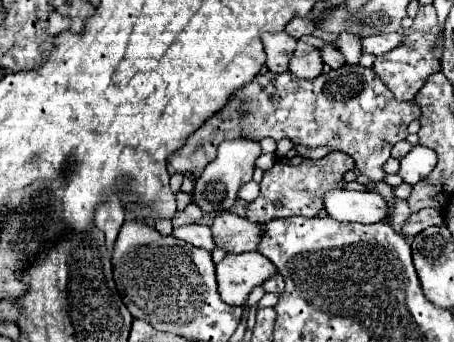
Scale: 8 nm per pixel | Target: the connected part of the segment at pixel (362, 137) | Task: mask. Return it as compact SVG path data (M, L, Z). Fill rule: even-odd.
M343 64L337 70L329 70L319 74L313 80L301 80L291 72L283 72L283 74L275 74L275 72L267 72L267 74L259 74L255 76L249 84L245 84L243 88L239 88L239 92L235 92L235 96L231 96L231 100L227 102L225 108L221 108L219 112L215 112L201 128L197 128L185 142L185 146L181 150L177 150L171 158L169 158L169 172L181 172L185 176L197 178L201 168L205 164L209 164L215 158L217 146L223 140L237 140L237 138L247 138L247 140L255 140L259 142L261 138L271 136L273 140L281 140L281 138L289 138L295 146L303 144L309 148L317 148L317 146L327 146L331 152L343 152L347 156L353 158L355 168L365 174L371 182L365 184L367 190L377 192L385 198L387 202L387 222L391 220L393 212L395 212L395 192L393 186L389 186L385 182L385 162L389 160L389 152L393 148L393 144L397 144L399 140L405 140L407 136L407 126L417 120L421 116L421 108L415 100L411 102L399 102L395 100L395 96L391 94L391 90L379 80L379 76L373 72L373 68L365 68L361 64Z

